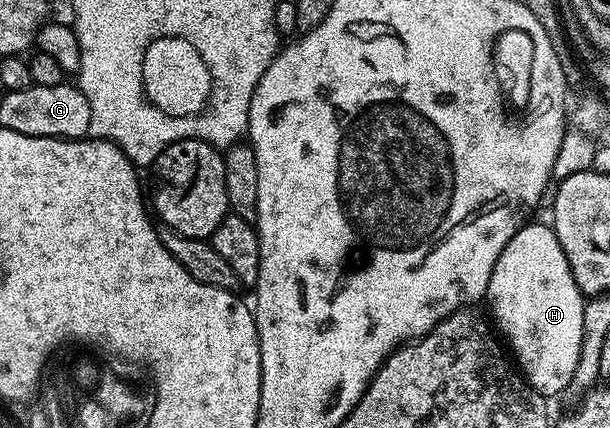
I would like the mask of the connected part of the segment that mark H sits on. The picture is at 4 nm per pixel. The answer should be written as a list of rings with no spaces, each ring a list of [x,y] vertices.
[[[529,221],[508,241],[506,248],[502,248],[502,256],[498,256],[494,272],[490,272],[486,303],[488,302],[488,310],[492,313],[491,321],[502,338],[504,333],[503,341],[514,355],[514,362],[520,373],[539,394],[552,400],[555,399],[555,394],[571,387],[574,370],[578,368],[578,356],[582,352],[582,312],[586,295],[574,282],[574,272],[570,272],[566,252],[562,252],[562,244],[558,244],[558,236],[552,231],[551,225],[544,223],[543,226],[536,221]]]

